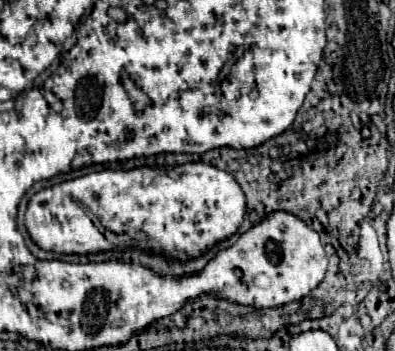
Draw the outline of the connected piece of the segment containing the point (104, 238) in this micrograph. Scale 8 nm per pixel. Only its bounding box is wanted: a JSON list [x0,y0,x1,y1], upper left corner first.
[25,163,245,261]

